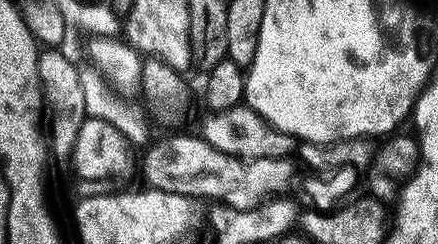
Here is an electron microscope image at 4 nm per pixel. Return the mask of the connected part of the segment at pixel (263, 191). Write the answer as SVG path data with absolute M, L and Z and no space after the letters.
M200 135L194 136L169 136L166 140L154 139L144 149L145 157L140 157L139 172L145 175L145 184L151 188L158 188L171 194L179 194L190 198L202 196L208 202L220 202L228 208L235 210L251 210L265 200L280 197L289 188L293 180L293 160L288 156L283 158L255 158L254 160L241 160L238 156L223 154L223 150L215 150Z

